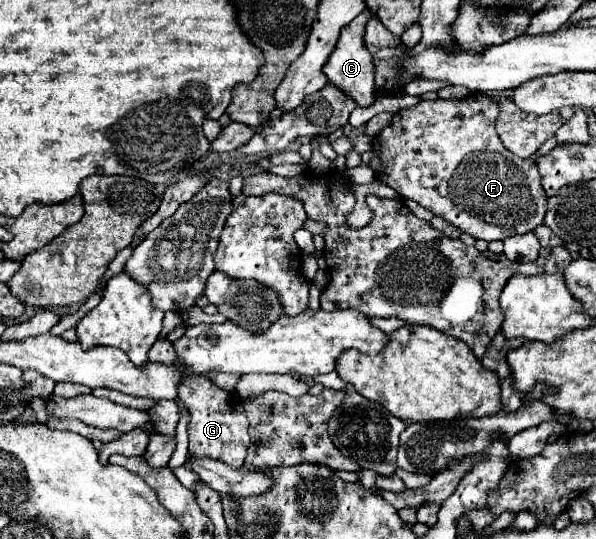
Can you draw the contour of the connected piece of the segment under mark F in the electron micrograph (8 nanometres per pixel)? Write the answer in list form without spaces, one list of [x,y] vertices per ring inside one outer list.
[[[473,94],[469,100],[423,100],[413,108],[397,112],[391,124],[373,138],[373,160],[369,166],[375,178],[391,186],[397,194],[415,200],[473,238],[491,242],[533,232],[543,224],[547,212],[547,196],[541,188],[539,170],[533,160],[523,160],[507,152],[495,132],[495,116],[497,106],[485,94]]]

